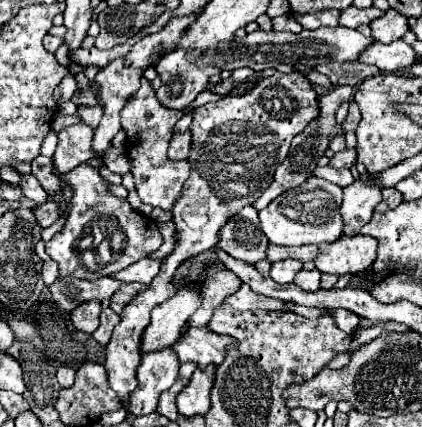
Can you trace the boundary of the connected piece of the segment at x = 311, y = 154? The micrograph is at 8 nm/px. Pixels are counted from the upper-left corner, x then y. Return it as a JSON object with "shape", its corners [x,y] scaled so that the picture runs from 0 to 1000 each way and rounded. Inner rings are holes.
{"shape":[[[815,199],[801,201],[791,215],[782,215],[782,220],[773,220],[773,225],[754,225],[754,234],[758,234],[758,276],[739,281],[739,286],[730,290],[730,300],[692,328],[692,342],[687,342],[687,356],[682,356],[678,375],[673,375],[673,379],[654,393],[654,403],[649,403],[649,426],[645,426],[645,431],[626,445],[626,454],[597,478],[607,492],[630,487],[654,459],[664,459],[668,450],[678,450],[678,445],[687,445],[687,440],[711,436],[730,412],[739,412],[754,370],[768,365],[768,351],[773,351],[777,337],[782,337],[782,319],[777,319],[777,314],[782,314],[782,304],[796,295],[796,276],[791,276],[796,253],[801,253],[810,239],[825,239],[825,234],[836,227],[836,220],[836,206]]]}

